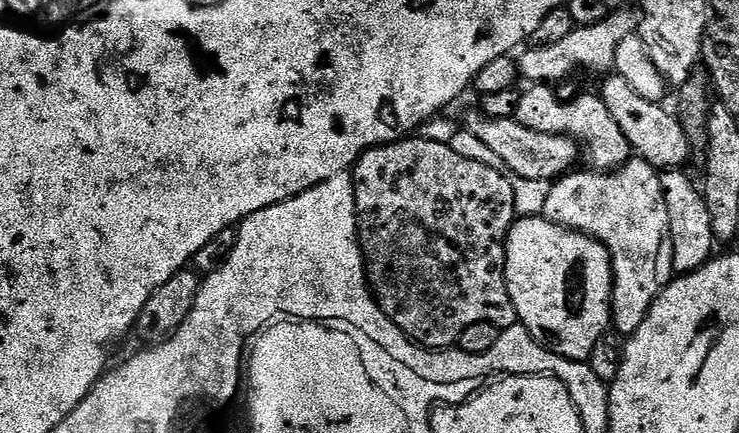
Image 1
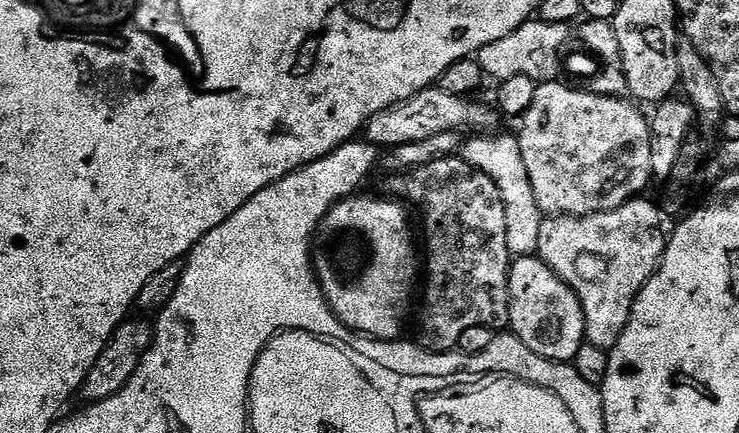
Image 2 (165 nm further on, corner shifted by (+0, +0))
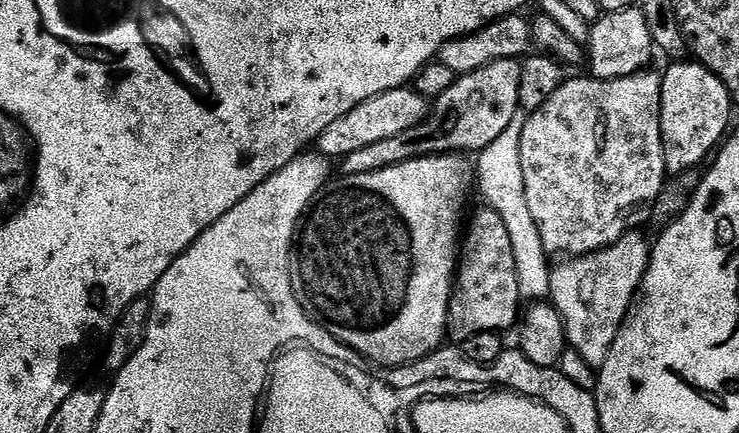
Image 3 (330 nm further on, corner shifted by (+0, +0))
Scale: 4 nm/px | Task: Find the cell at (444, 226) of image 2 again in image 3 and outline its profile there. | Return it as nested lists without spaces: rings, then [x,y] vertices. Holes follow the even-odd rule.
[[[480,206],[472,221],[469,224],[467,221],[458,248],[452,297],[448,303],[447,335],[451,339],[453,336],[456,342],[462,342],[479,332],[504,334],[507,328],[517,327],[521,312],[522,297],[516,278],[516,263],[505,223],[493,208]]]

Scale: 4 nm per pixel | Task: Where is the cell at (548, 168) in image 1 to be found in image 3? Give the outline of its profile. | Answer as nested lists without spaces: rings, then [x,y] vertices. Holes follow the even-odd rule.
[[[405,86],[389,92],[378,94],[340,118],[330,122],[314,140],[320,155],[329,158],[343,158],[346,154],[354,154],[354,150],[362,150],[362,146],[370,146],[373,142],[382,142],[382,138],[392,138],[394,134],[402,134],[419,124],[426,115],[426,100]]]

